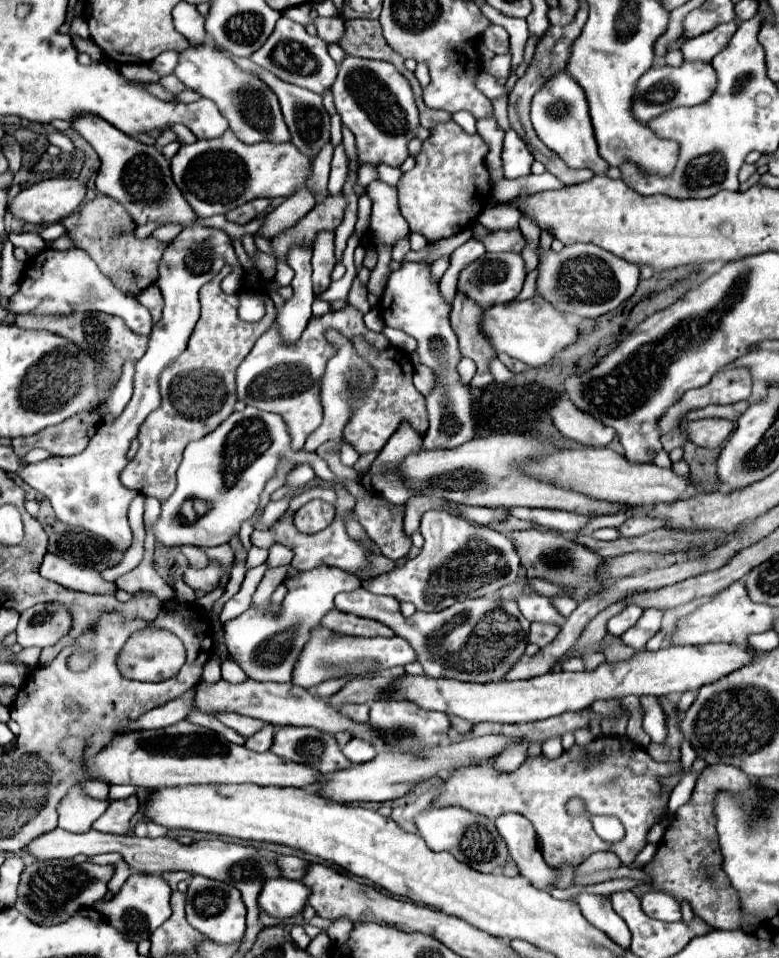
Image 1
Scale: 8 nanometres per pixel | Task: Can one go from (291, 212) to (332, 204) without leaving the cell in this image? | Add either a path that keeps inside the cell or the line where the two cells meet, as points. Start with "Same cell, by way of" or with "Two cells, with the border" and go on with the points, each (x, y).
Two cells, with the border (270, 240), (277, 233), (296, 225), (297, 221), (300, 221), (301, 217), (309, 213), (317, 203)

